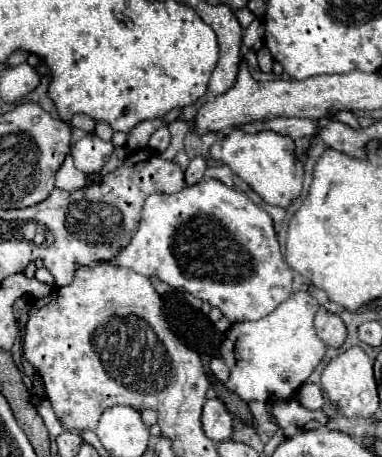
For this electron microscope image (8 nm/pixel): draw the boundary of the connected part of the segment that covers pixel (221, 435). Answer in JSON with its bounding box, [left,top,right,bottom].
[201,399,233,441]

